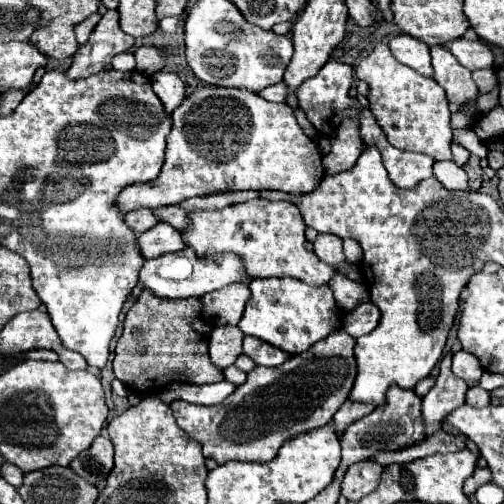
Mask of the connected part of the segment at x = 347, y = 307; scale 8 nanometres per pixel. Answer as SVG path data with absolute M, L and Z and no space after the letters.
M334 275L330 279L330 285L334 289L334 299L344 311L352 311L362 301L370 301L370 291L364 283L356 283L344 275Z

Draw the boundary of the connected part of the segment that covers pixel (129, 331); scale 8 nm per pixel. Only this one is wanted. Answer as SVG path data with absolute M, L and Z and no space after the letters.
M142 291L124 319L124 333L116 345L114 375L138 395L160 395L174 381L178 383L218 383L222 371L208 357L208 339L198 335L190 323L200 315L200 299L160 299Z

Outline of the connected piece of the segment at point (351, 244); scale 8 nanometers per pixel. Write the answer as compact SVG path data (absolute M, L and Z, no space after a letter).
M344 239L344 253L346 253L346 259L348 259L348 261L358 263L358 261L362 259L362 247L358 245L358 241Z

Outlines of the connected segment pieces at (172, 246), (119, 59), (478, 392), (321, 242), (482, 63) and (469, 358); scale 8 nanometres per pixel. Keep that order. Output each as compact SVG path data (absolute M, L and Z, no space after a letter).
M158 223L152 229L140 233L136 237L136 245L138 245L144 259L154 259L164 253L182 251L186 247L180 233L166 223Z
M126 51L122 55L116 55L112 61L112 67L118 71L134 71L136 69L136 59L132 51Z
M470 387L466 393L466 403L472 407L488 407L490 405L490 393L482 387Z
M318 233L316 239L312 241L314 245L314 253L328 265L342 265L344 261L344 253L342 253L342 239L330 233Z
M454 39L448 45L450 53L470 71L492 67L492 51L482 41L470 41L470 39Z
M466 351L454 353L454 357L452 357L452 371L460 379L464 379L466 383L478 381L482 377L482 367L480 367L478 359L472 353L466 353Z

